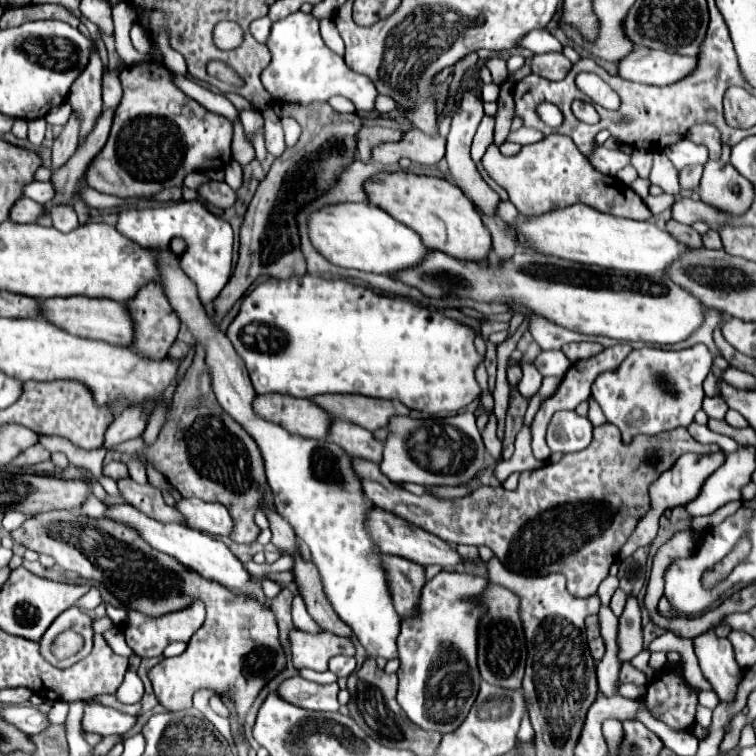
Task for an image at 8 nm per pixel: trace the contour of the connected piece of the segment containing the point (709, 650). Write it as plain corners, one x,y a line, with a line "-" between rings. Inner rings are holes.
703,633
693,639
695,653
705,679
711,683
719,703
731,703
743,679
743,669
735,661
733,645
715,633

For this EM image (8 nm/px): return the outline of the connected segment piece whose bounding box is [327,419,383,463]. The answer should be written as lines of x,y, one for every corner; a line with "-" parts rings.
335,419
335,423
333,423
327,439
333,441
333,443
337,443
347,453
351,453
351,455
355,455
359,459
381,463
383,441
377,441
371,431
367,431
367,429
359,427
359,425

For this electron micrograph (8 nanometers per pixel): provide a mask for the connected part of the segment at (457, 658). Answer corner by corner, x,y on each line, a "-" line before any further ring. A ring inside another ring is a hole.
441,571
421,589
421,613
413,619
401,621
401,633
397,637
401,667
397,701
407,713
407,717
421,729
433,729
439,733
455,731
467,717
477,691
479,691
479,669
477,669
477,623
481,617
481,607
465,601
465,597
475,597
487,587
487,577
473,573
449,573

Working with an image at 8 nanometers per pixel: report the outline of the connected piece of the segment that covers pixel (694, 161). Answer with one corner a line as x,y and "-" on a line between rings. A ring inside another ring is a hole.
681,139
673,143
673,147
665,147
663,153
669,157
677,171
689,165
703,165
707,161
707,149
703,145
695,145
689,139

